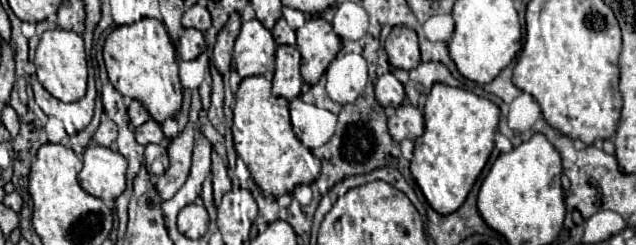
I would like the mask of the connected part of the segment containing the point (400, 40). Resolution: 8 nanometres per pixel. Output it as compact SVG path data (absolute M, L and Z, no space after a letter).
M393 27L385 41L385 51L389 55L389 63L395 69L411 71L421 63L417 33L409 27Z

